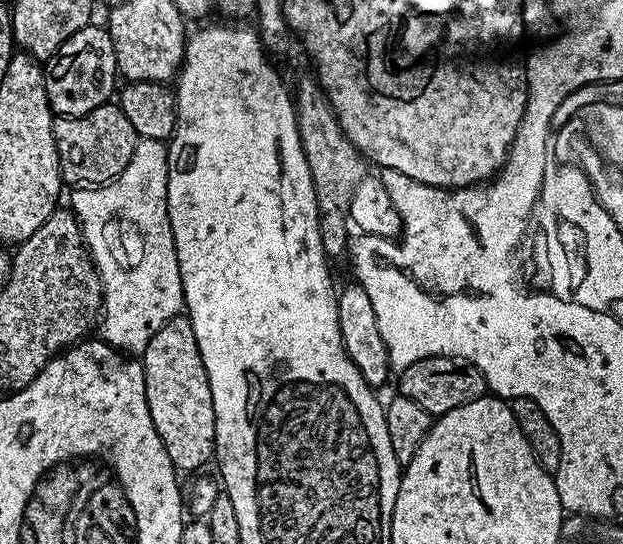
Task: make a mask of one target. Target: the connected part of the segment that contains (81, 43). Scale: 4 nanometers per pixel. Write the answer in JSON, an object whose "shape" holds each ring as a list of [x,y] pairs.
{"shape":[[[91,25],[72,33],[72,37],[68,37],[68,41],[64,41],[54,56],[44,63],[42,80],[51,112],[55,116],[65,117],[83,115],[96,109],[115,94],[114,79],[117,75],[116,53],[105,26]]]}

